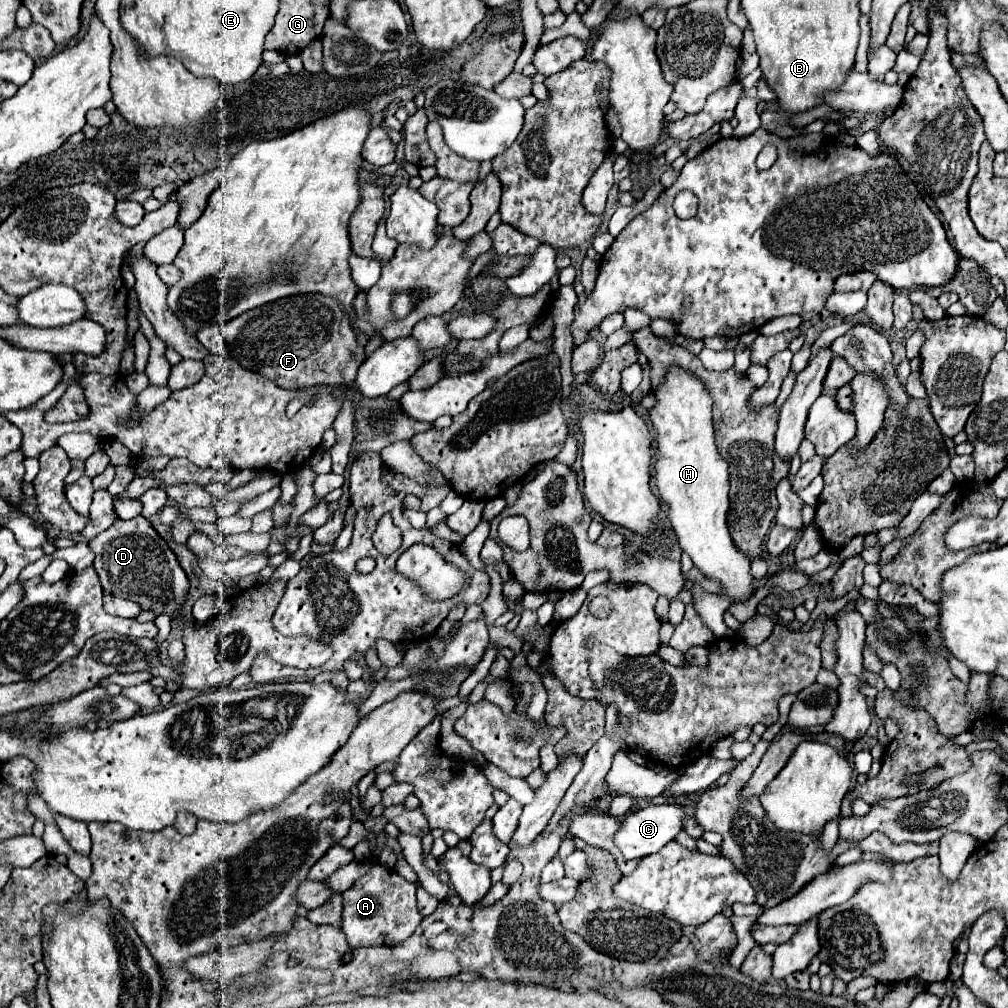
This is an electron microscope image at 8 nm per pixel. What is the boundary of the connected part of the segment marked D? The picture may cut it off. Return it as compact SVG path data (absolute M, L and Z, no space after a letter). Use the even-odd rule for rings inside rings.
M144 516L114 522L108 530L104 530L104 534L98 534L94 540L90 540L88 546L96 554L94 568L106 592L124 600L132 600L140 604L142 610L152 610L156 616L168 614L174 624L188 624L182 618L182 606L186 602L190 582L174 552Z

